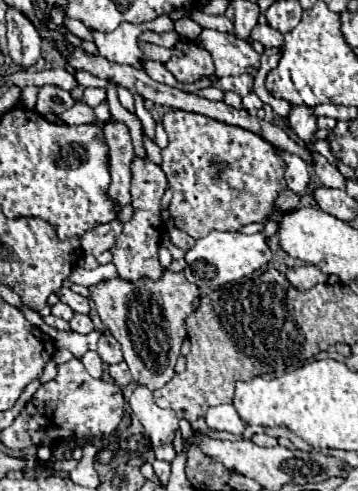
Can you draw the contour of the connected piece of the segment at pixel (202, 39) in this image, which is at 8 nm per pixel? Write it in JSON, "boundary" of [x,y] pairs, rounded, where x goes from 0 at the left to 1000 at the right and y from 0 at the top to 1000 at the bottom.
{"boundary":[[[564,61],[564,69],[542,86],[564,102],[587,106],[598,122],[598,151],[609,159],[659,151],[715,155],[726,138],[726,110],[698,94],[698,86],[659,81],[654,69],[609,61]]]}

